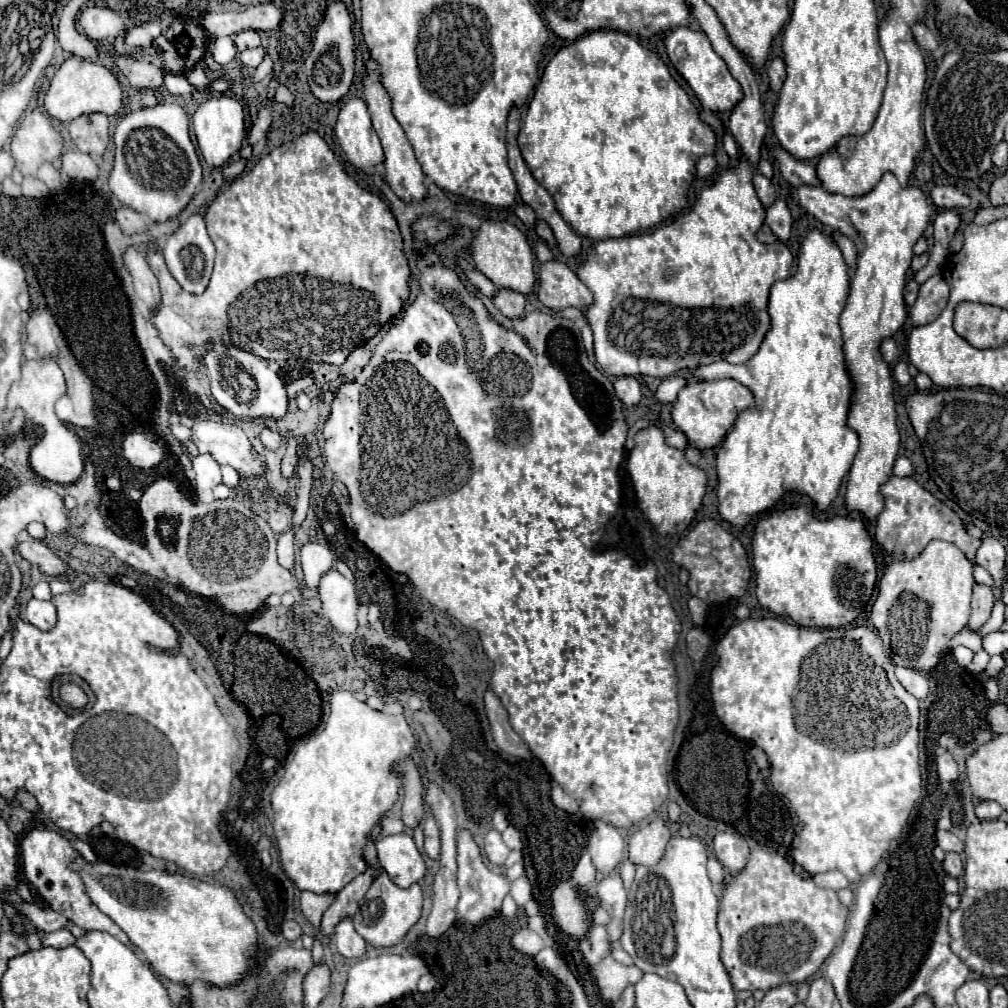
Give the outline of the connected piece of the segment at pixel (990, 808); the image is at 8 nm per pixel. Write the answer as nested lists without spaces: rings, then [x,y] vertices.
[[[981,801],[977,807],[975,807],[975,815],[979,819],[997,819],[999,815],[1003,813],[1001,805],[995,803],[995,801]]]

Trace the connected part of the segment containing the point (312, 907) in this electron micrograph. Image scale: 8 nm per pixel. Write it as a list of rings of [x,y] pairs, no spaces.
[[[309,891],[301,893],[301,897],[299,897],[301,911],[313,927],[321,925],[321,917],[333,899],[335,899],[333,895],[317,895],[317,893],[309,893]]]

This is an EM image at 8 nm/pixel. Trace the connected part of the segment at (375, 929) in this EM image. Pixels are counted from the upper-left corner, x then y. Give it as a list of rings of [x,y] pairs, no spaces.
[[[385,873],[379,875],[377,881],[373,881],[371,889],[359,901],[359,909],[353,915],[355,931],[373,947],[393,947],[409,933],[409,929],[419,921],[423,907],[423,895],[419,885],[411,885],[409,889],[397,887]]]

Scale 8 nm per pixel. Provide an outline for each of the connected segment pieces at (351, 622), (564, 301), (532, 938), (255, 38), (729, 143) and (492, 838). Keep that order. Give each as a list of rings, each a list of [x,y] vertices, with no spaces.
[[[331,569],[321,579],[321,591],[319,591],[323,611],[335,631],[339,633],[353,633],[357,629],[357,591],[353,581],[343,577],[339,571]]]
[[[551,259],[539,267],[537,299],[549,309],[583,307],[591,303],[591,293],[563,261]]]
[[[523,927],[521,931],[517,931],[517,933],[513,935],[511,945],[513,945],[517,951],[525,953],[525,955],[535,955],[535,953],[539,953],[539,951],[543,949],[543,939],[541,939],[535,931]]]
[[[241,31],[237,37],[235,37],[235,45],[239,51],[245,51],[245,49],[251,49],[251,47],[259,47],[261,45],[261,37],[257,31]]]
[[[725,133],[723,135],[723,149],[725,149],[725,153],[733,159],[733,161],[737,161],[737,157],[739,157],[739,149],[737,149],[737,143],[735,143],[735,139],[733,139],[733,135],[729,135],[729,133]]]
[[[489,831],[487,835],[485,835],[485,855],[487,855],[487,859],[493,863],[493,865],[503,865],[505,863],[505,859],[507,859],[507,855],[509,855],[509,849],[507,849],[507,845],[501,841],[501,833],[497,833],[497,831]]]

